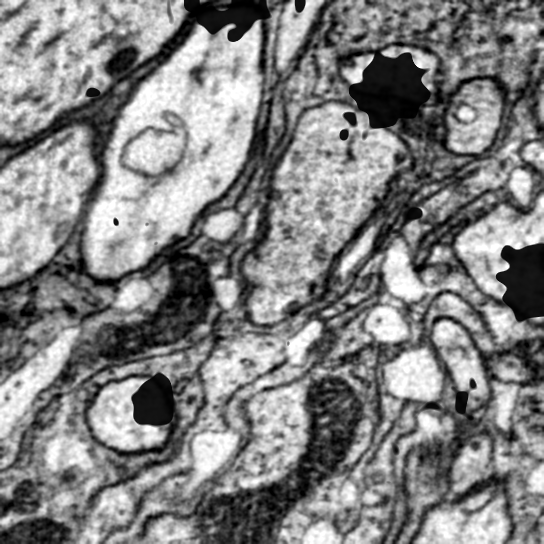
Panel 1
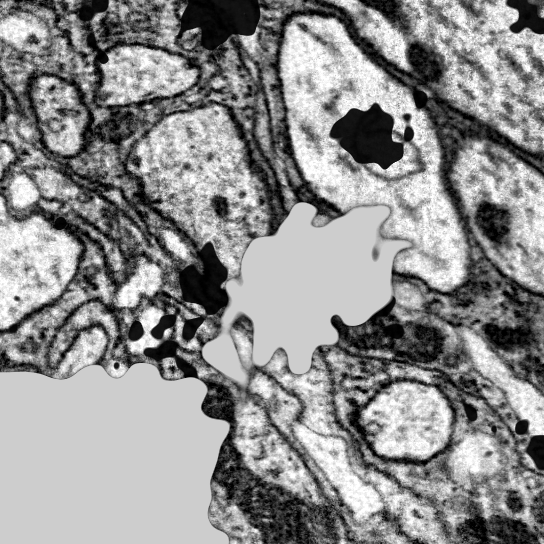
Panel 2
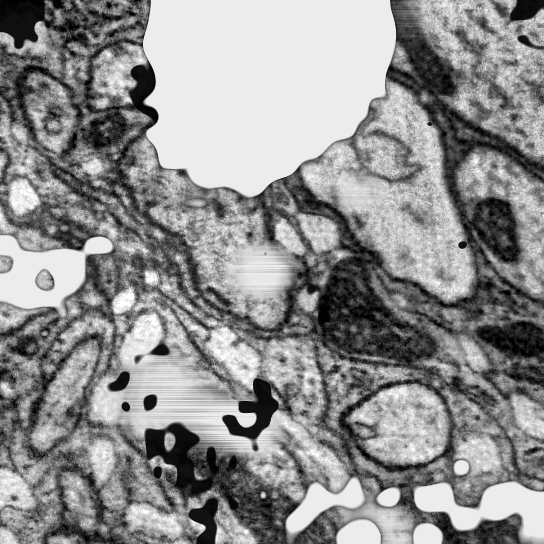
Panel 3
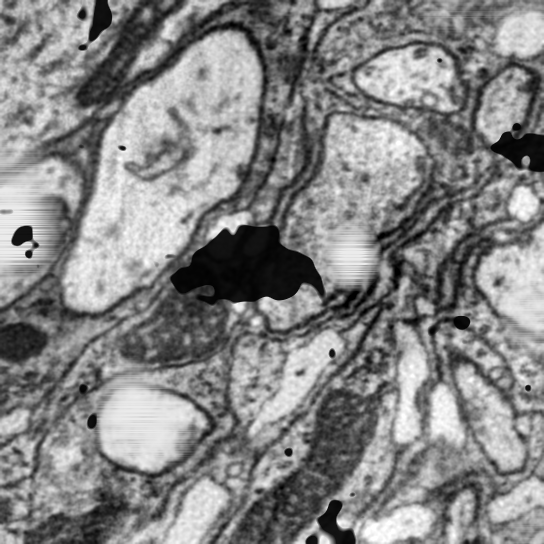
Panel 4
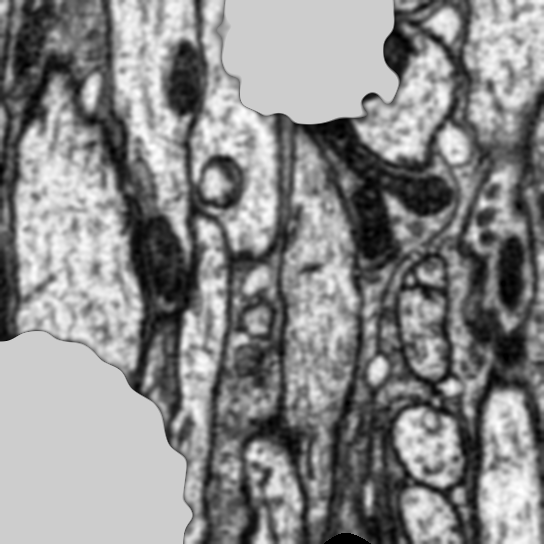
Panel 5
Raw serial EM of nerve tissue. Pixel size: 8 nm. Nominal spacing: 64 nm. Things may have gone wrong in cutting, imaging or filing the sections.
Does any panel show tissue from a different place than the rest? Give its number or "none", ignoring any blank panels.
5

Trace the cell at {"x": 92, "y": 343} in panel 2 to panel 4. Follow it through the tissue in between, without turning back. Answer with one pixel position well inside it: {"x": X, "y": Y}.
{"x": 492, "y": 419}

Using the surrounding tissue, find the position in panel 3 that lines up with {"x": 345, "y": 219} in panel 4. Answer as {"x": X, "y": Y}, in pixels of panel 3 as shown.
{"x": 198, "y": 219}

